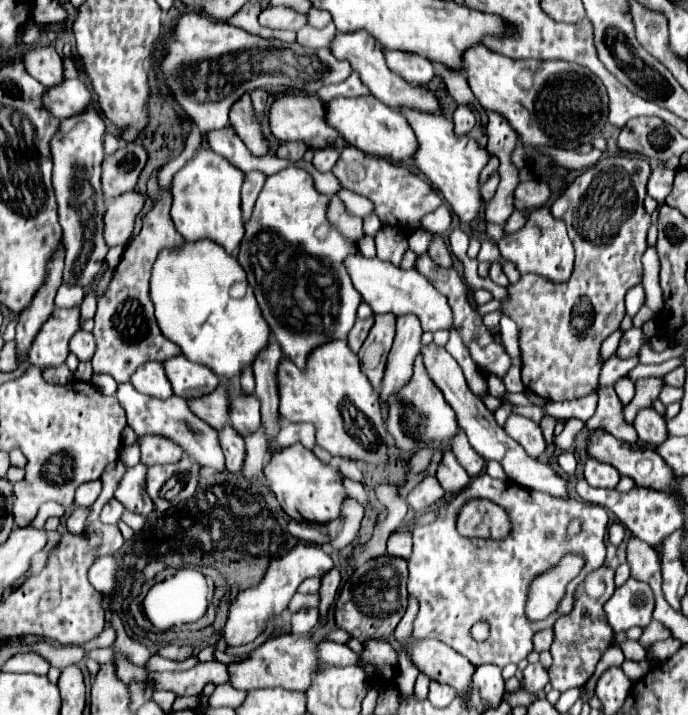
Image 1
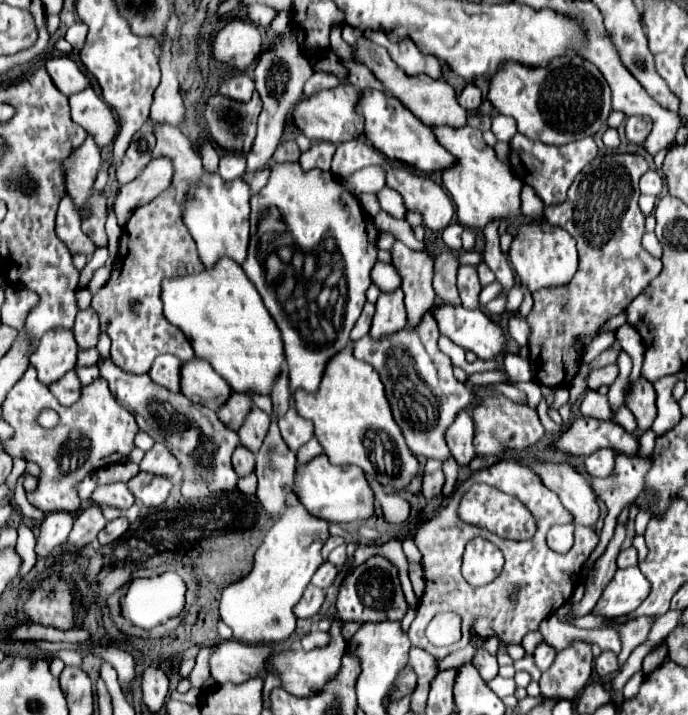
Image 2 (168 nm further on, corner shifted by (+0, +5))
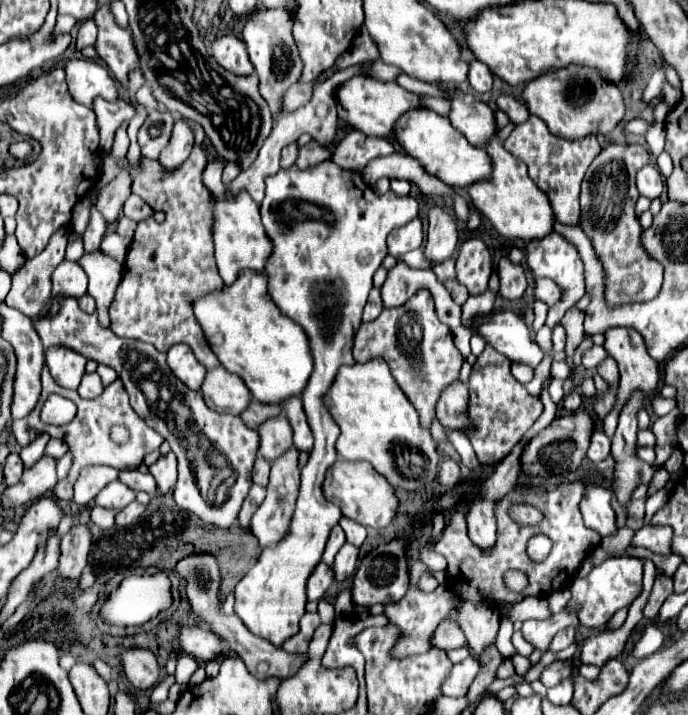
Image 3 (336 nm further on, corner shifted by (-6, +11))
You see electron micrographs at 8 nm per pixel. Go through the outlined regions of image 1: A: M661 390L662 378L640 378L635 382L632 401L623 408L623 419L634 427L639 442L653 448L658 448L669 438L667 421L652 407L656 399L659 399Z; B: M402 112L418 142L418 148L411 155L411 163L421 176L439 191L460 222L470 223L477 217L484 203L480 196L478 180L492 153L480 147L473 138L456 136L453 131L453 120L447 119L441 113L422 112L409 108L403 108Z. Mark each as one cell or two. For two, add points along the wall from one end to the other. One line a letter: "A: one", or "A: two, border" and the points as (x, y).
A: two, border (652, 408), (643, 407), (635, 415), (633, 425)
B: one

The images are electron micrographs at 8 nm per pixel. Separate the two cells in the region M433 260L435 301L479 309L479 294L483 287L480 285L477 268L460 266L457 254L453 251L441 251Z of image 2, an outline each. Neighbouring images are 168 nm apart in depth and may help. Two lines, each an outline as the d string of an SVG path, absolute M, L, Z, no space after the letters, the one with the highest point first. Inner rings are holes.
M441 251L441 253L433 257L433 260L435 301L437 303L452 304L453 306L461 305L461 298L459 298L457 287L459 260L457 260L456 252Z
M459 265L457 271L457 287L461 305L468 309L479 309L479 294L482 286L475 266Z

